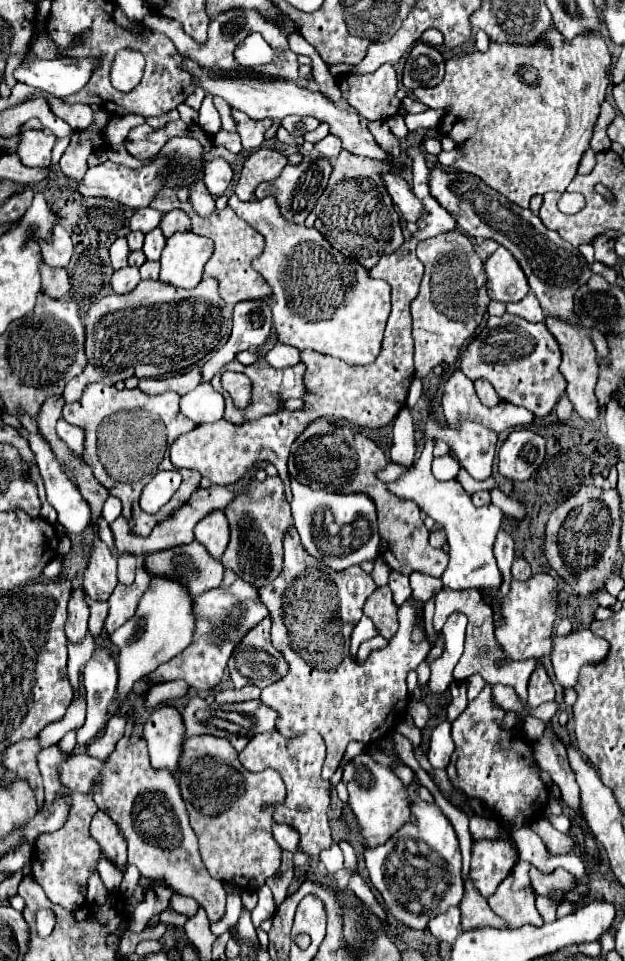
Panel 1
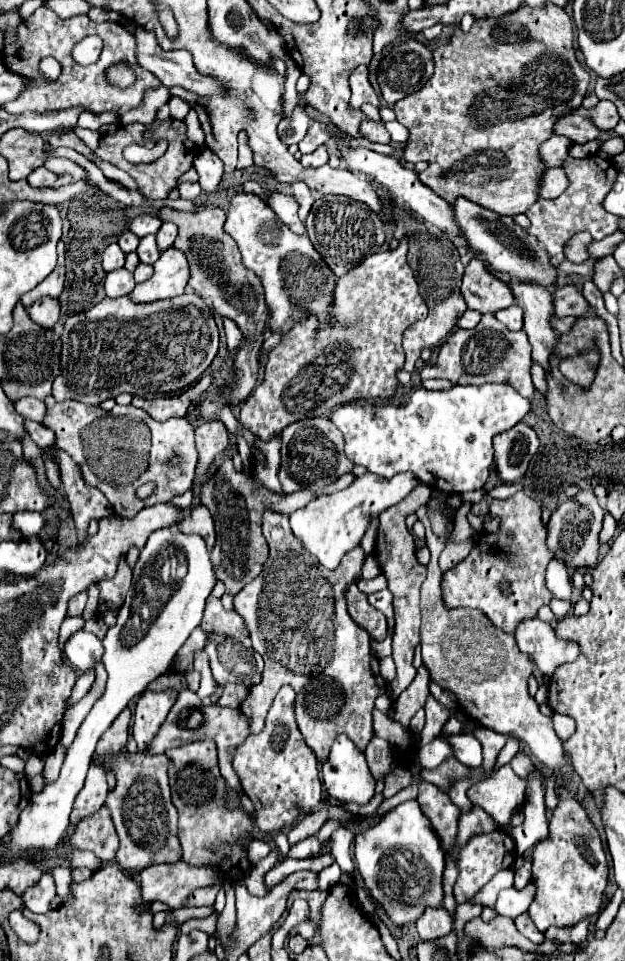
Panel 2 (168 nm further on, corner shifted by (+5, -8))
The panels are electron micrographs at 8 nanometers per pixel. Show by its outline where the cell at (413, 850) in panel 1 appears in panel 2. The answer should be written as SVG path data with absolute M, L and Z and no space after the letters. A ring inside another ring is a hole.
M417 801L397 805L385 813L377 825L359 833L355 837L355 863L365 887L371 891L371 897L385 909L395 925L415 923L419 937L425 941L451 933L453 919L443 907L439 907L443 901L441 875L445 869L445 853L437 833L431 829L431 823L421 813ZM403 893L409 895L409 901Z

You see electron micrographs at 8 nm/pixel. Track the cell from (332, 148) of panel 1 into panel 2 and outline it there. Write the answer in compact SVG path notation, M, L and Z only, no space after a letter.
M321 145L319 149L315 149L313 153L309 153L309 155L303 155L301 159L299 159L299 163L303 165L303 167L321 167L321 165L325 165L329 161L329 155L327 155L327 149Z

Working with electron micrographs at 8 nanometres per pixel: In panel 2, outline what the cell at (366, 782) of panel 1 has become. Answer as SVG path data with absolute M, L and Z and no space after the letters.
M337 735L329 749L329 755L321 765L321 783L325 783L331 797L359 805L367 805L375 789L363 751L345 735Z

